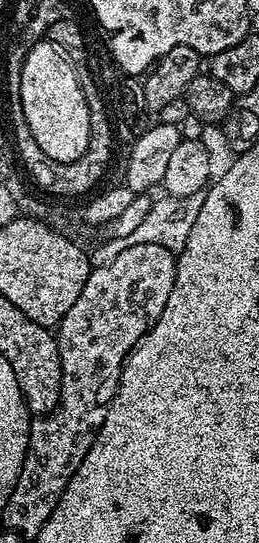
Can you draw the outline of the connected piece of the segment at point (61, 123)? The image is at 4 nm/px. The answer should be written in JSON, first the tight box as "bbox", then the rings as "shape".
{"bbox":[19,41,92,163],"shape":[[[37,41],[26,53],[19,85],[20,112],[32,131],[32,139],[40,143],[40,151],[44,151],[48,159],[56,159],[60,163],[72,163],[83,157],[92,136],[90,112],[69,59],[51,41]]]}

